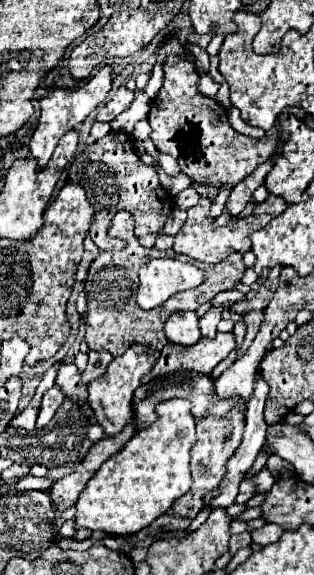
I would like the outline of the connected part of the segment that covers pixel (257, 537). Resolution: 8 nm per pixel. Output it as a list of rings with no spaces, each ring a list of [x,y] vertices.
[[[264,524],[260,530],[252,532],[252,542],[258,544],[258,546],[272,544],[272,542],[276,542],[282,536],[282,532],[284,530],[280,526],[276,526],[276,524]]]

